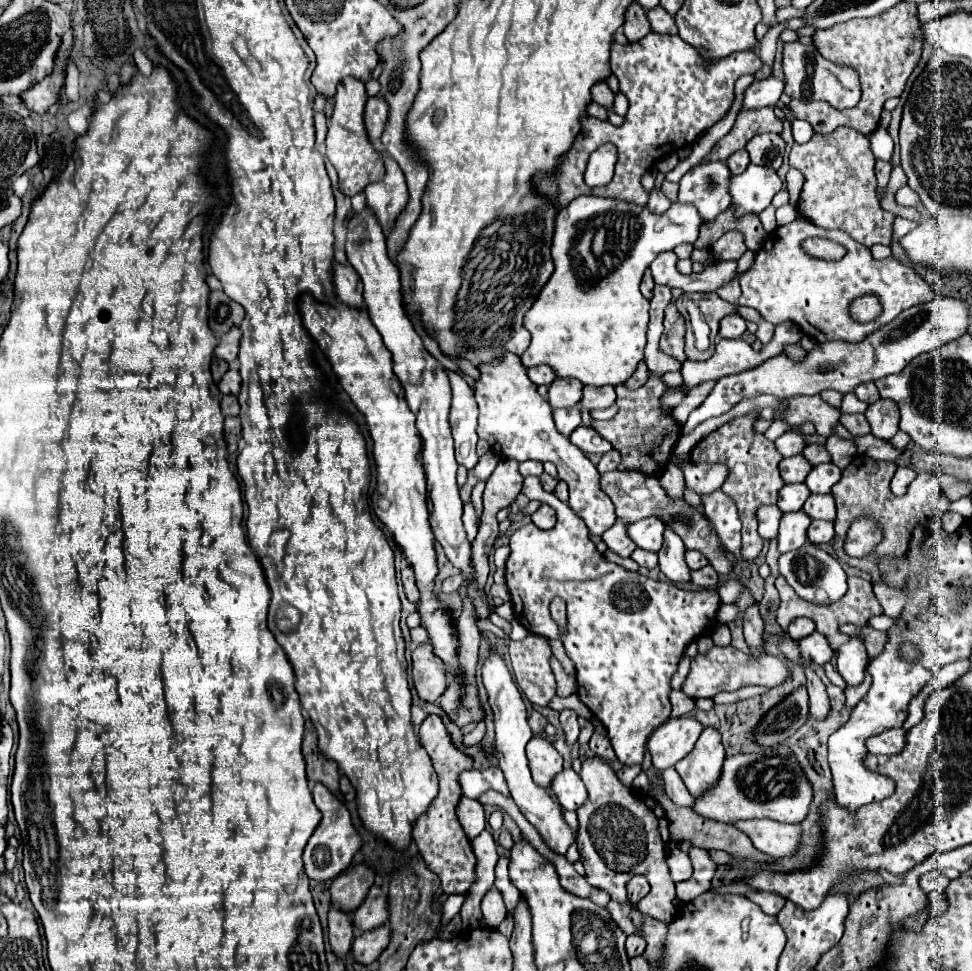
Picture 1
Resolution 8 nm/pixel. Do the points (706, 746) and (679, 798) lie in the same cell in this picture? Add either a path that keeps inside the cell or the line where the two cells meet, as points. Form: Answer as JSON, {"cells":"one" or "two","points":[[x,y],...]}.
{"cells":"two","points":[[674,767],[678,771],[680,778],[684,781],[686,788],[688,788],[688,790],[690,791],[690,794],[694,797]]}

